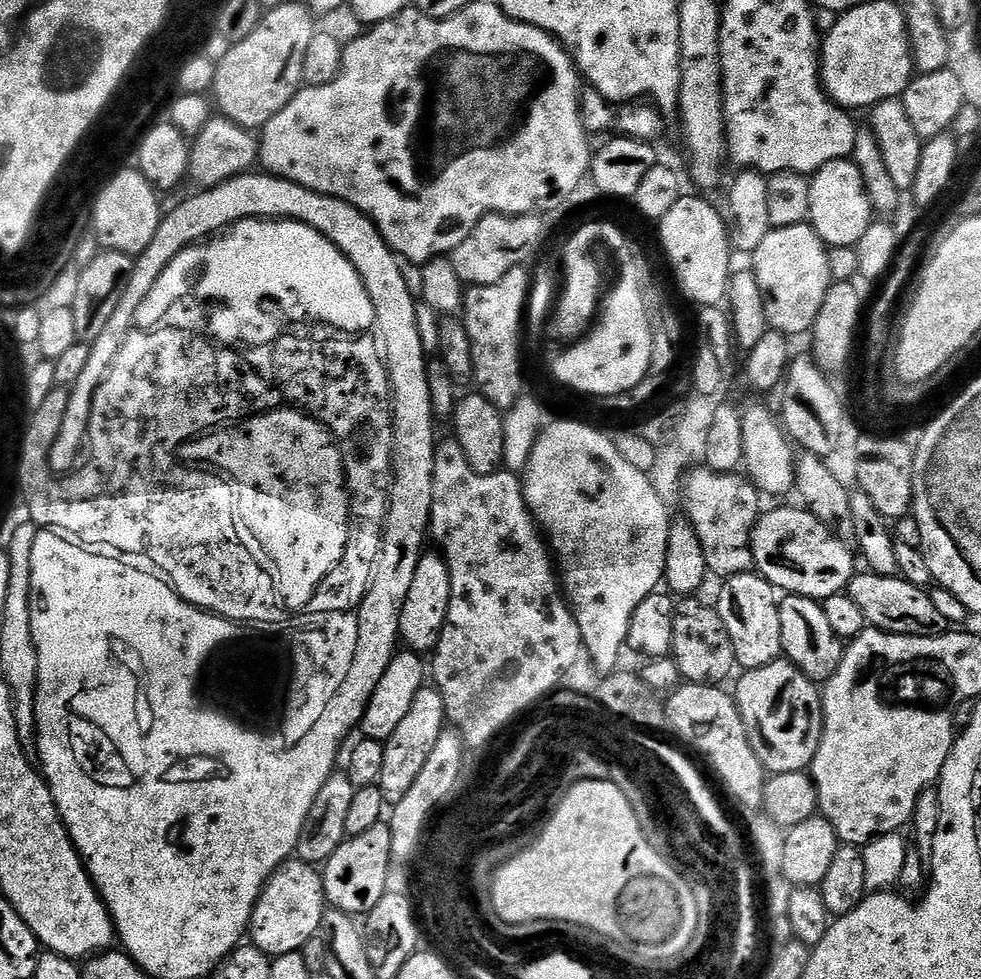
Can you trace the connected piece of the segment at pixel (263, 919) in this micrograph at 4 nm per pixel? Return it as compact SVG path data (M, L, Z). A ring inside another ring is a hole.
M298 858L285 860L284 865L266 882L254 906L247 935L251 947L262 950L269 958L299 952L321 931L326 909L324 878L321 869Z

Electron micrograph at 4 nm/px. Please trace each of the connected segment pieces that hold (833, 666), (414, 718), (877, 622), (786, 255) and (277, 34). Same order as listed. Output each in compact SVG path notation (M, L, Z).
M785 595L780 600L779 620L782 622L783 655L789 664L794 665L806 678L817 682L827 682L838 670L844 657L845 641L834 634L834 629L826 619L826 610L823 603L811 600L805 596Z
M435 686L420 688L409 712L406 713L406 718L402 718L402 722L394 729L394 734L390 734L390 738L383 741L384 753L378 786L382 790L385 805L391 806L402 802L402 797L410 791L410 786L414 786L418 774L422 774L422 766L426 766L430 754L434 751L434 745L445 727L442 694Z
M860 570L848 583L846 591L862 609L862 614L866 614L869 625L880 632L899 636L940 636L949 631L950 625L934 607L931 595L899 575L879 576L877 572Z
M805 222L798 226L773 228L766 239L759 244L758 250L751 253L751 271L758 278L758 286L764 295L766 318L769 329L783 332L789 338L811 333L816 325L822 302L832 289L833 278L828 261L829 245Z
M286 2L277 8L267 9L254 34L235 41L226 58L217 63L210 92L211 95L216 95L214 104L217 109L220 107L219 115L223 119L233 120L238 126L249 130L260 130L266 122L270 122L270 118L274 118L274 114L278 114L278 110L282 110L282 106L286 106L296 97L304 84L302 61L306 59L306 49L310 46L310 38L314 38L318 31L318 24L312 21L312 9L300 4Z

